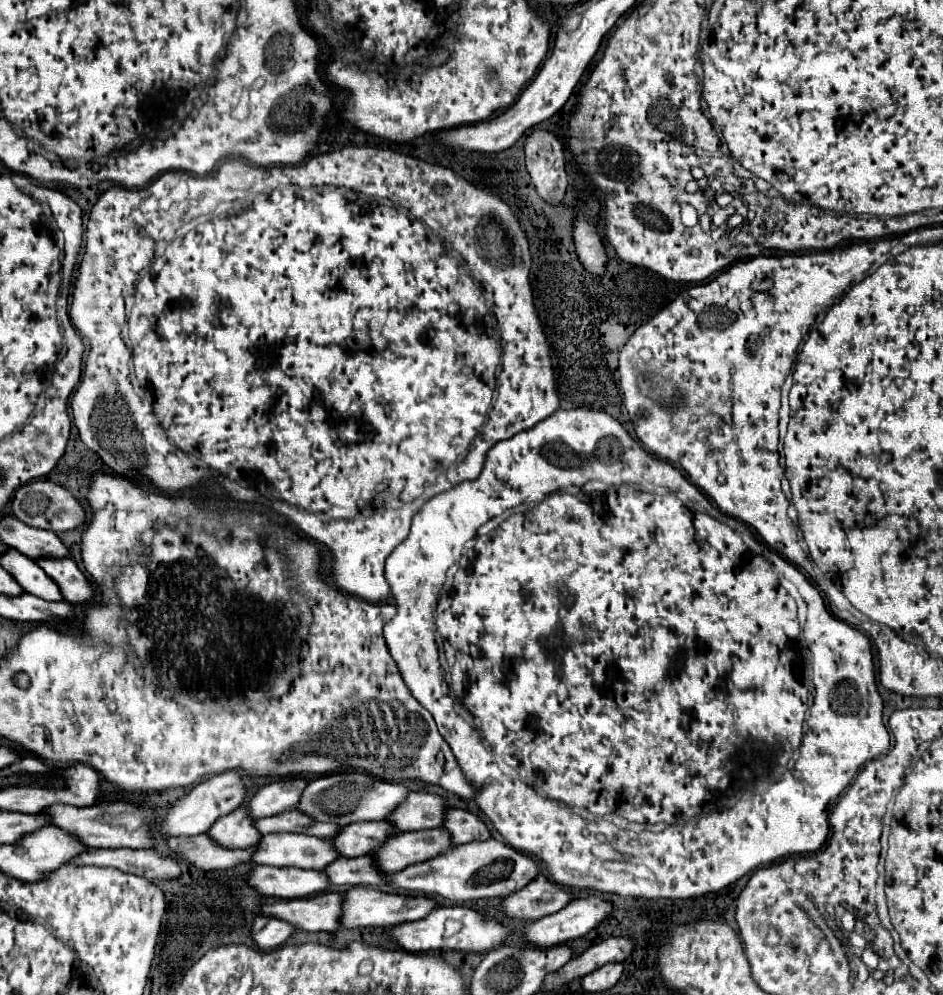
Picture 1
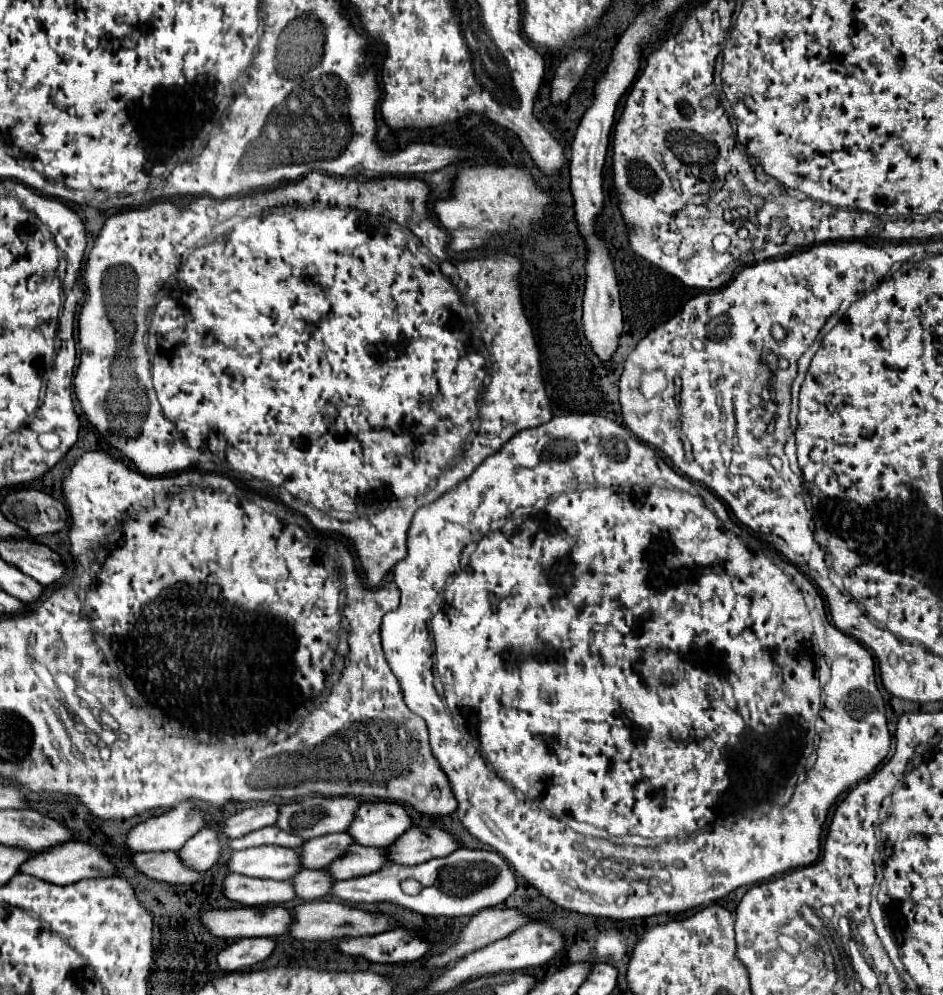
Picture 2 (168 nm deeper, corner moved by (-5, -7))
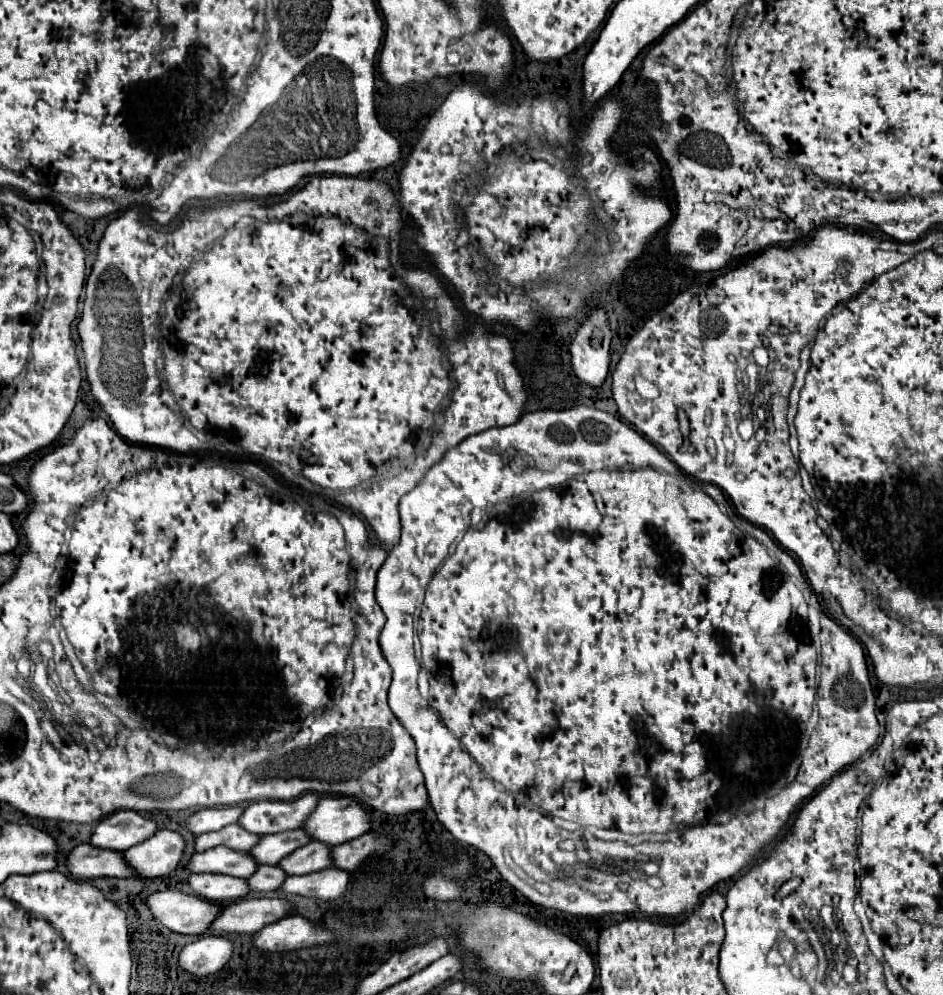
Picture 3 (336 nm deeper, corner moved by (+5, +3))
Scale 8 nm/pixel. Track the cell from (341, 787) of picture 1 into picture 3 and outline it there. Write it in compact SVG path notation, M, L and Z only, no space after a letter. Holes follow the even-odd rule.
M300 796L298 800L262 800L248 804L238 818L238 824L252 834L276 834L284 830L302 828L302 820L310 816L320 796Z

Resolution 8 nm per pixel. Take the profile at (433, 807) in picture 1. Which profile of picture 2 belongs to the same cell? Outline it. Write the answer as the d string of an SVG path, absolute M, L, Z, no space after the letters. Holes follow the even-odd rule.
M364 802L348 832L362 846L390 846L414 826L400 802Z

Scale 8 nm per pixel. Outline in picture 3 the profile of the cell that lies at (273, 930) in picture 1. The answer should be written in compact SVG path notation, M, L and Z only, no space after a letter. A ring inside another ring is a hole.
M206 936L192 944L186 944L180 952L178 964L192 976L208 976L222 970L232 958L232 942L218 936Z

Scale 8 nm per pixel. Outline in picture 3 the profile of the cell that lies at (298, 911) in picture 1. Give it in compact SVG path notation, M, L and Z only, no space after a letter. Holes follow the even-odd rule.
M178 890L154 892L146 898L146 906L156 920L178 934L206 932L210 920L214 920L214 916L222 910L218 904L206 902L192 894L182 894Z

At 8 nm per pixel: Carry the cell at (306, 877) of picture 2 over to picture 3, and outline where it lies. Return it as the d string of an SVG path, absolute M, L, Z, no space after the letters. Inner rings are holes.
M260 866L248 878L248 888L254 892L274 892L276 888L280 888L284 878L286 872L282 872L278 866Z

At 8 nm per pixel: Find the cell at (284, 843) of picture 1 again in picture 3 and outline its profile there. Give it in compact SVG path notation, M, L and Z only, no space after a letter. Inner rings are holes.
M218 846L202 854L192 854L186 868L190 874L208 872L208 874L228 874L234 878L248 878L250 874L256 872L258 864L254 864L254 860L250 860L248 854L232 852L230 848Z

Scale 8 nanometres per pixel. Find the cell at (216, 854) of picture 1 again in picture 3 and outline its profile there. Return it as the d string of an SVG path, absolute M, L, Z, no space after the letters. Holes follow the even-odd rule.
M80 844L66 856L68 872L78 880L94 880L94 878L130 878L130 868L118 860L118 852L90 848L88 844Z

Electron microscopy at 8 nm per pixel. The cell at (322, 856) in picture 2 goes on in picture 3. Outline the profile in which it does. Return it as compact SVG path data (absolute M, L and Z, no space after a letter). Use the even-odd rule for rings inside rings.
M302 830L268 834L268 836L262 836L258 840L258 844L248 850L248 854L258 864L272 864L274 866L278 860L282 860L282 856L288 856L294 848L300 848L306 842L310 842L310 838Z

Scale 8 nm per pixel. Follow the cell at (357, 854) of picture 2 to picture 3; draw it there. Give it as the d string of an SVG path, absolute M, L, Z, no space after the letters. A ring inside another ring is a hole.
M308 842L302 848L296 848L286 858L282 858L278 862L278 866L286 874L300 874L300 876L312 874L312 872L324 870L324 868L330 866L330 856L326 856L326 852L330 852L330 848L326 848L324 844Z

